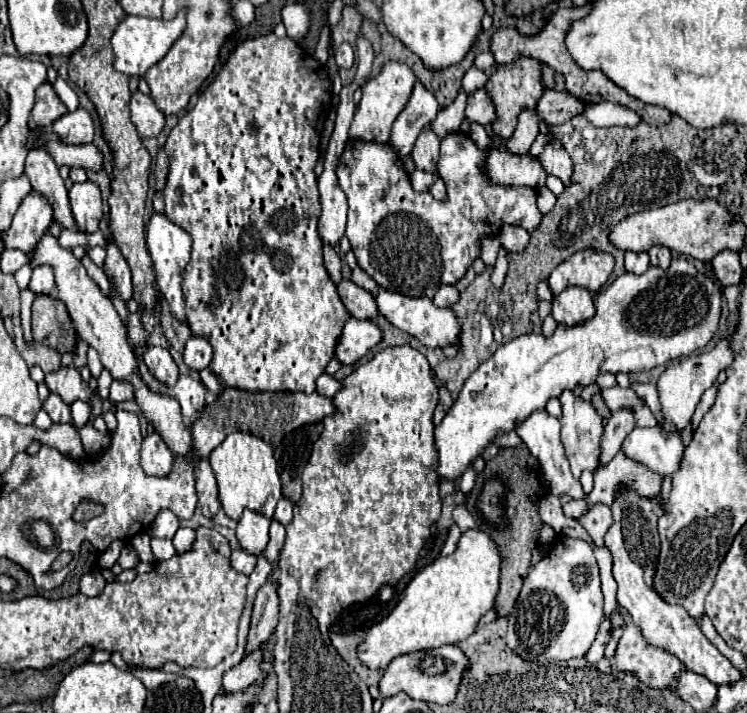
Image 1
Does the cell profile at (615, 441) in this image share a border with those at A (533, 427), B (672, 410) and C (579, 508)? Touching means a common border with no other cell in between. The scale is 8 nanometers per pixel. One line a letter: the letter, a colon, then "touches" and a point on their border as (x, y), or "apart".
A: apart
B: apart
C: apart

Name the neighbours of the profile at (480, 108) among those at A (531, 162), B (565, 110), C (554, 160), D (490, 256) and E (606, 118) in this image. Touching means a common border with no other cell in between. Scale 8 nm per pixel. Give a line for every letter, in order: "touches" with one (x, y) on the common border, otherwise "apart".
A: touches (478, 123)
B: apart
C: apart
D: apart
E: apart

